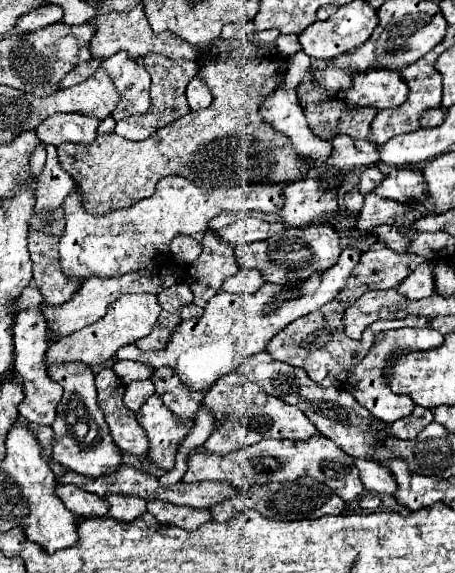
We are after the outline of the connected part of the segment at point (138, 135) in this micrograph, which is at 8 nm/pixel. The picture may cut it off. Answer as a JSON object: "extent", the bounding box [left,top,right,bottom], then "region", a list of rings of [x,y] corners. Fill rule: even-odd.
{"extent":[116,53,198,141],"region":[[[150,53],[142,59],[142,65],[144,69],[150,73],[152,77],[152,87],[150,87],[150,99],[152,99],[152,107],[148,113],[144,115],[130,115],[122,121],[116,123],[116,133],[124,139],[130,139],[130,141],[142,141],[142,139],[148,139],[152,133],[156,133],[158,129],[174,123],[176,119],[184,117],[186,113],[190,113],[190,107],[186,103],[186,85],[188,81],[198,73],[198,65],[190,59],[168,59],[164,55],[158,55],[158,53]]]}

